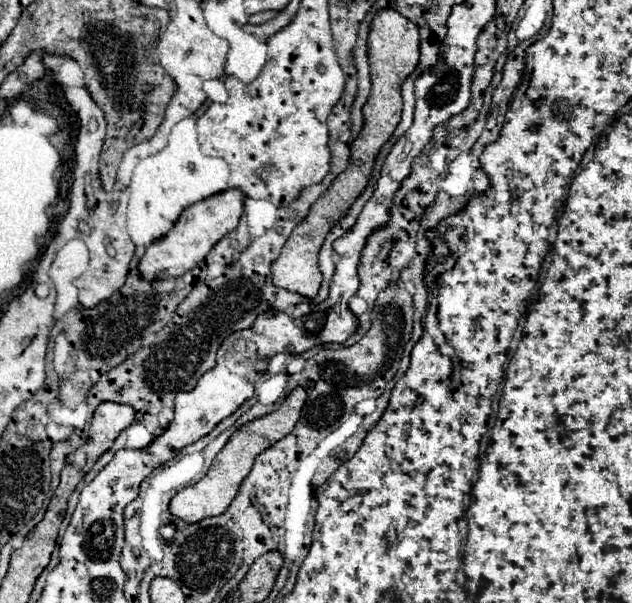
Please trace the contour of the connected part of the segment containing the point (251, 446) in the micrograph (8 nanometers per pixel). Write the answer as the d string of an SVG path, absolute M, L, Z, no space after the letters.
M295 388L275 412L269 412L269 414L265 414L261 418L255 418L255 420L247 422L245 426L237 428L233 432L233 436L229 438L229 442L223 446L223 450L213 458L213 464L211 464L209 472L197 484L191 484L191 486L179 490L171 498L169 512L173 516L189 522L189 524L199 522L199 520L209 518L209 516L223 514L227 510L229 502L237 496L237 490L239 490L243 478L249 474L249 470L251 470L255 458L259 456L259 452L273 446L277 440L281 440L285 434L289 434L295 428L303 404L305 404L305 390Z

